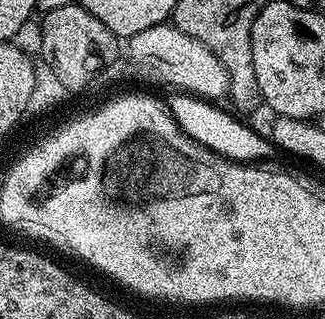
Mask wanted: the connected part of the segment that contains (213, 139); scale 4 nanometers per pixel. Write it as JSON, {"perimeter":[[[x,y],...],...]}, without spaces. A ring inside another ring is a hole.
{"perimeter":[[[174,92],[171,95],[166,100],[167,109],[179,128],[215,154],[227,158],[235,164],[256,164],[267,161],[266,158],[270,157],[272,152],[274,153],[273,143],[264,134],[262,136],[240,119],[216,108],[215,103],[185,92]]]}

